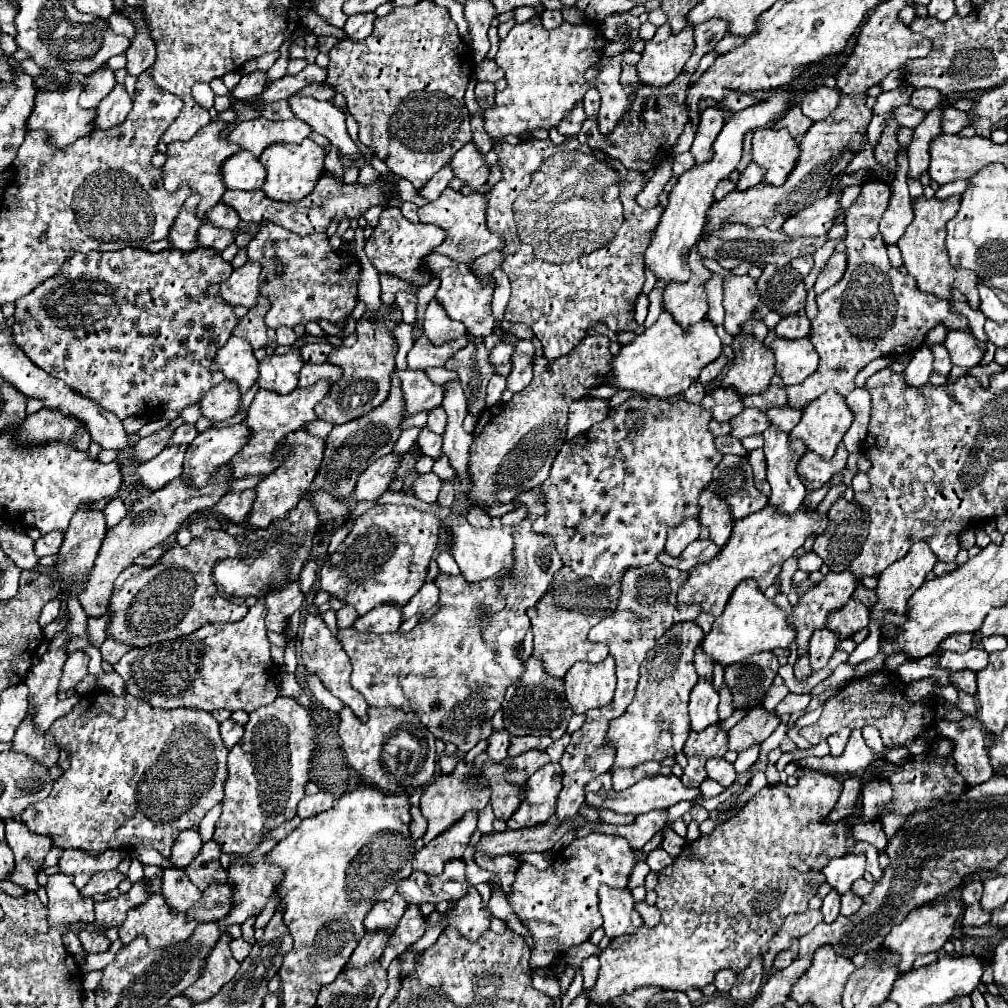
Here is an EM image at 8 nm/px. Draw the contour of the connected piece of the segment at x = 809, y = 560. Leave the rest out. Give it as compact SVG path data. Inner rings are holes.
M814 552L805 553L800 558L798 558L798 569L805 572L815 572L819 571L823 561Z

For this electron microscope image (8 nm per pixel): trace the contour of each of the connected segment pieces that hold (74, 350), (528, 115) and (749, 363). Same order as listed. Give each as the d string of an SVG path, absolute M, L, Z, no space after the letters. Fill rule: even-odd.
M125 248L125 250L117 250L117 252L89 252L89 254L75 254L73 258L69 258L55 276L51 276L51 280L45 280L43 284L39 284L33 292L29 292L27 296L23 296L21 300L15 302L15 324L11 326L13 330L13 338L17 342L17 346L29 356L29 360L33 360L33 364L37 364L41 370L49 372L51 376L63 380L67 384L67 388L71 388L73 392L97 402L101 408L117 414L121 420L129 418L129 416L143 416L149 410L183 410L191 404L195 404L197 400L201 400L201 396L205 392L209 392L209 388L213 388L213 384L221 382L225 376L221 376L221 372L217 372L217 368L209 368L203 366L201 360L207 356L213 356L213 352L217 350L219 344L223 344L225 340L225 332L229 327L229 336L233 334L233 326L239 324L239 318L233 312L231 304L225 304L225 300L221 300L219 294L219 286L231 276L233 266L229 262L225 262L221 258L221 254L213 252L211 248L195 248L191 252L177 252L177 250L165 250L159 254L153 254L149 250L141 250L141 248Z
M535 16L533 20L527 20L523 24L515 24L513 30L501 40L499 52L495 56L497 66L505 72L507 88L503 92L497 92L495 106L485 110L487 134L491 138L507 136L507 134L519 136L521 132L531 132L535 128L549 130L553 126L559 126L559 122L567 116L567 112L573 110L573 106L583 100L583 96L589 88L597 88L601 94L601 107L598 115L599 130L605 135L611 134L613 128L623 120L625 112L629 110L629 98L623 92L623 86L619 84L623 52L619 52L615 56L605 56L605 46L607 46L607 40L601 36L601 28L595 22L593 22L593 28L585 22L581 22L581 24L563 22L561 26L553 28L553 30L545 30L541 24L541 18ZM593 66L599 70L599 74L595 80L587 80L585 70L593 68Z
M739 334L733 342L733 352L735 360L723 378L723 386L735 388L741 396L763 392L775 376L771 350L751 334Z

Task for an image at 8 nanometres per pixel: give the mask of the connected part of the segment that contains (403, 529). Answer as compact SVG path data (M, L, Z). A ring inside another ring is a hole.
M395 504L373 506L353 522L353 528L351 528L349 536L345 538L345 542L327 560L327 566L321 566L319 588L329 592L331 596L355 606L359 616L363 616L369 610L373 610L375 606L381 606L387 602L405 606L413 598L413 594L425 584L427 568L429 568L429 562L437 548L437 540L439 540L439 528L441 528L441 520L437 516L425 514L417 508L395 506Z

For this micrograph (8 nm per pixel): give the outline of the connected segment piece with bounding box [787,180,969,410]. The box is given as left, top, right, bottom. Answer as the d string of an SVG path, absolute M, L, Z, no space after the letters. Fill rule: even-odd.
M869 180L863 184L859 198L845 212L847 224L847 270L845 276L829 290L817 296L817 318L811 322L811 342L819 354L819 366L813 376L807 376L799 386L789 386L789 406L805 408L827 390L837 390L847 396L855 388L855 376L871 360L881 356L903 356L915 352L925 342L925 336L937 322L945 322L947 330L967 330L963 316L949 312L947 300L937 300L927 292L917 290L917 282L909 274L901 274L889 264L887 246L879 232L879 220L891 196L889 184ZM861 316L877 316L881 322L859 322Z

